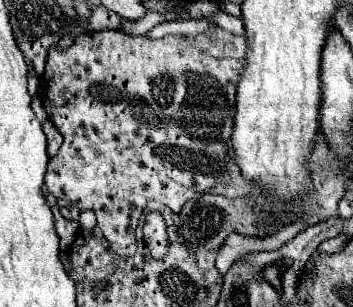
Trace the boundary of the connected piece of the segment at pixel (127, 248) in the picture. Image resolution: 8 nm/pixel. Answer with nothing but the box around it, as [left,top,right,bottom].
[38,30,256,258]

